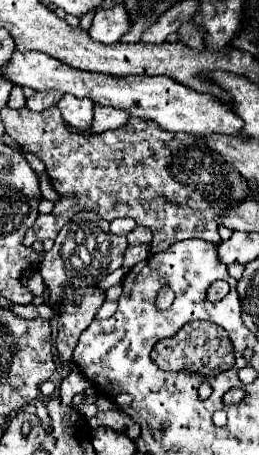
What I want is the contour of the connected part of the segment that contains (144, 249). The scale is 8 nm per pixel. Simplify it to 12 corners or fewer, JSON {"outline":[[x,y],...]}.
{"outline":[[152,245],[128,247],[124,269],[132,269],[150,255]]}

